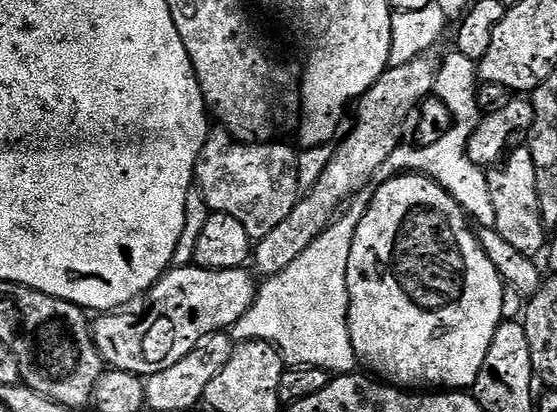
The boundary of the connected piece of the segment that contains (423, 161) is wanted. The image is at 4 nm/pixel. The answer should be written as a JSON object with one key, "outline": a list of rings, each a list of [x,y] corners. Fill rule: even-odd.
{"outline":[[[445,133],[429,142],[433,143],[427,144],[425,151],[398,149],[395,153],[391,153],[389,163],[405,173],[429,173],[432,172],[433,163],[438,162],[437,167],[441,170],[441,175],[439,174],[441,188],[460,205],[461,210],[477,227],[495,227],[495,205],[491,205],[489,177],[479,165],[471,162],[468,155],[465,154],[466,136],[449,137]]]}

